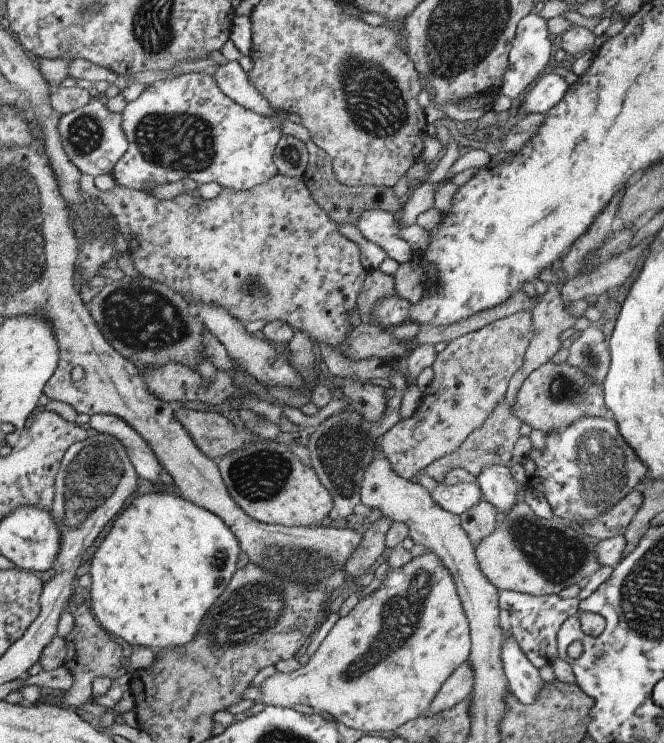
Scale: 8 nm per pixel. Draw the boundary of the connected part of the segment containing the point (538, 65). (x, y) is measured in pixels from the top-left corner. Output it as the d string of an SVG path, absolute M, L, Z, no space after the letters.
M534 12L523 16L523 18L519 20L508 53L508 68L505 70L503 76L501 76L501 86L499 86L497 94L504 95L510 100L519 98L521 92L525 92L528 87L537 80L537 76L545 70L550 55L553 55L546 25L547 21L541 18L541 16L537 16L537 13Z

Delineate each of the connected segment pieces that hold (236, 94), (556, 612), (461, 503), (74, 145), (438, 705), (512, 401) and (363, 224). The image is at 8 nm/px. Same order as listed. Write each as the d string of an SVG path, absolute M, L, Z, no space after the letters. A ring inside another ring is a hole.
M231 61L224 66L220 66L212 76L217 88L245 110L261 114L261 116L271 116L271 114L278 113L271 110L267 100L260 96L257 90L249 84L247 75L237 61Z
M501 591L497 602L501 635L513 636L533 667L550 666L558 657L556 640L559 628L567 618L576 614L579 602L577 598L563 600L555 594L530 596L526 593Z
M459 482L453 486L443 486L438 483L429 492L429 496L439 508L443 508L453 515L461 515L483 499L481 488L477 482Z
M93 100L69 114L63 114L57 124L59 140L63 146L63 152L73 162L73 166L82 174L96 177L110 174L115 162L127 149L127 140L121 130L121 116L119 113L109 113L105 104Z
M463 662L449 674L449 678L437 690L433 702L429 704L429 708L424 714L435 716L435 714L459 704L461 700L470 696L472 688L473 670L471 670L469 662Z
M549 284L547 291L541 296L541 300L535 304L535 308L530 311L531 313L531 324L530 324L530 335L529 344L523 358L522 366L519 366L519 370L511 376L509 384L507 385L505 392L505 402L509 406L509 410L514 413L516 405L516 397L523 380L529 376L535 368L546 364L551 360L552 356L561 348L563 340L562 335L569 333L569 329L575 323L576 317L568 313L567 306L561 302L560 288L555 284Z
M365 210L355 222L355 228L365 240L377 244L385 250L387 257L399 264L405 264L412 260L412 251L409 244L399 238L401 224L395 222L395 218L386 211Z

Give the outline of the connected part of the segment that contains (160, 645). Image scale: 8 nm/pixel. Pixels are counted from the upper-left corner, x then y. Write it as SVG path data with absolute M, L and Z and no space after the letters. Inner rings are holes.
M167 487L158 489L157 492L142 494L137 496L137 498L133 498L131 504L127 508L123 508L121 514L117 514L117 518L113 520L111 530L105 536L100 537L91 550L89 561L87 562L87 572L91 576L91 586L87 589L90 597L88 600L91 603L90 610L96 622L108 635L121 638L125 643L131 645L131 648L147 647L151 650L160 651L184 646L187 642L191 642L191 638L195 638L201 620L205 618L205 614L209 612L211 604L215 602L215 598L219 598L219 594L223 592L223 588L227 586L227 582L231 580L231 576L236 572L235 564L237 564L239 554L239 544L237 544L235 536L231 534L231 530L215 514L211 514L211 512L207 512L207 510L203 510L203 508L191 504L191 502L187 502L185 498L181 498L181 495L175 496L172 490Z

